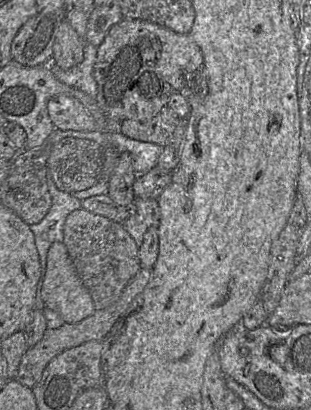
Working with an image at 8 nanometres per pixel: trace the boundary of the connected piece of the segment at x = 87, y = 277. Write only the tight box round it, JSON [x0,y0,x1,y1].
[63,208,141,310]

